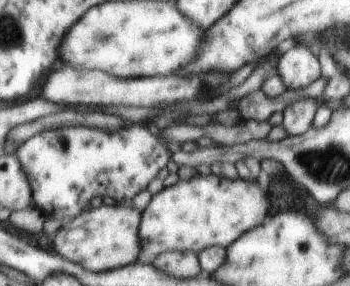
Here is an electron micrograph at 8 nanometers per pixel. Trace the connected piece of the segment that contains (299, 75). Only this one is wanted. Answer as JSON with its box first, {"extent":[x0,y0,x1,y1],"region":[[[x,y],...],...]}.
{"extent":[276,44,322,91],"region":[[[300,44],[294,45],[278,58],[276,70],[282,80],[286,91],[306,88],[322,73],[322,64],[318,64],[318,58]]]}

